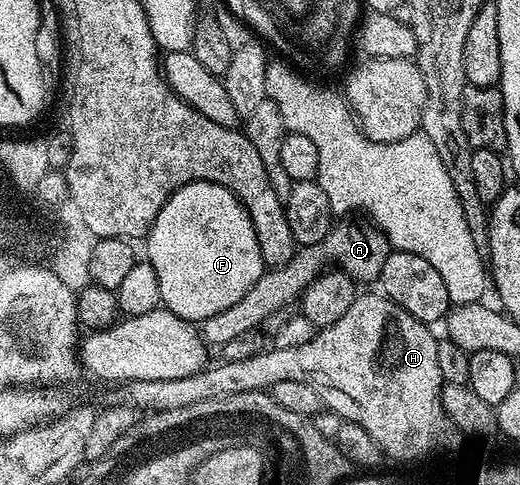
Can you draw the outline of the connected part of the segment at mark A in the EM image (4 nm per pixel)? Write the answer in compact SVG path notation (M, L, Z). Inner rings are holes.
M351 218L348 224L336 223L329 234L320 244L309 244L300 247L280 268L267 268L257 282L229 310L221 310L221 314L213 314L213 318L202 321L201 335L208 345L222 346L231 342L239 334L254 328L262 329L266 320L274 312L282 310L286 304L300 299L303 289L316 280L319 273L328 266L334 266L338 271L344 272L356 282L362 280L378 281L381 270L385 266L385 258L393 251L391 243L387 240L387 233L375 227L370 222L358 224L358 219Z

